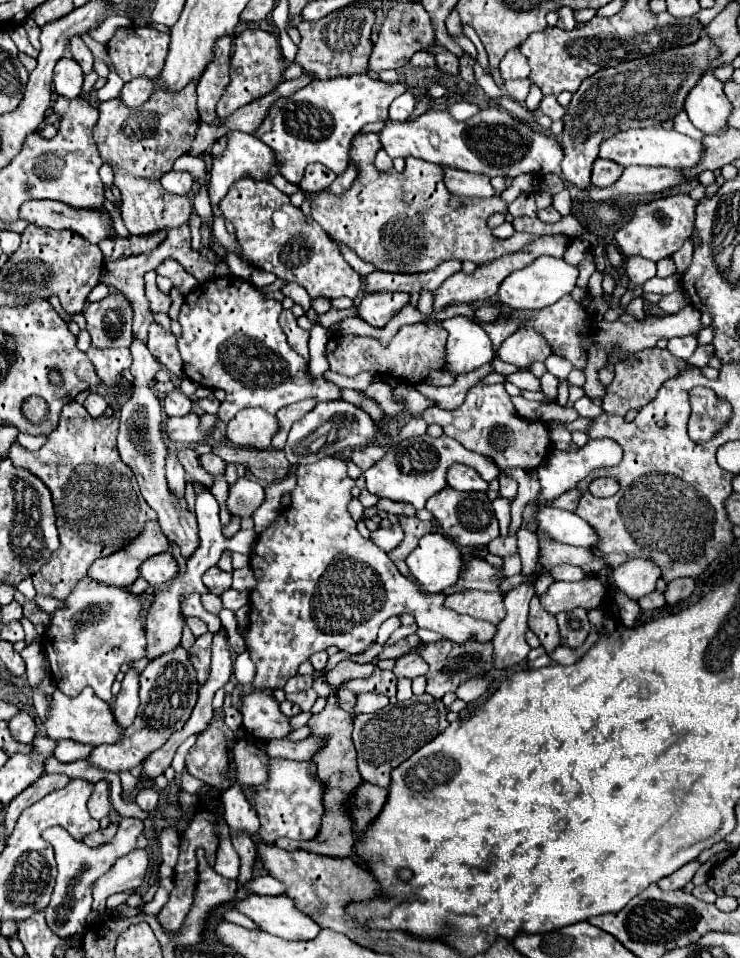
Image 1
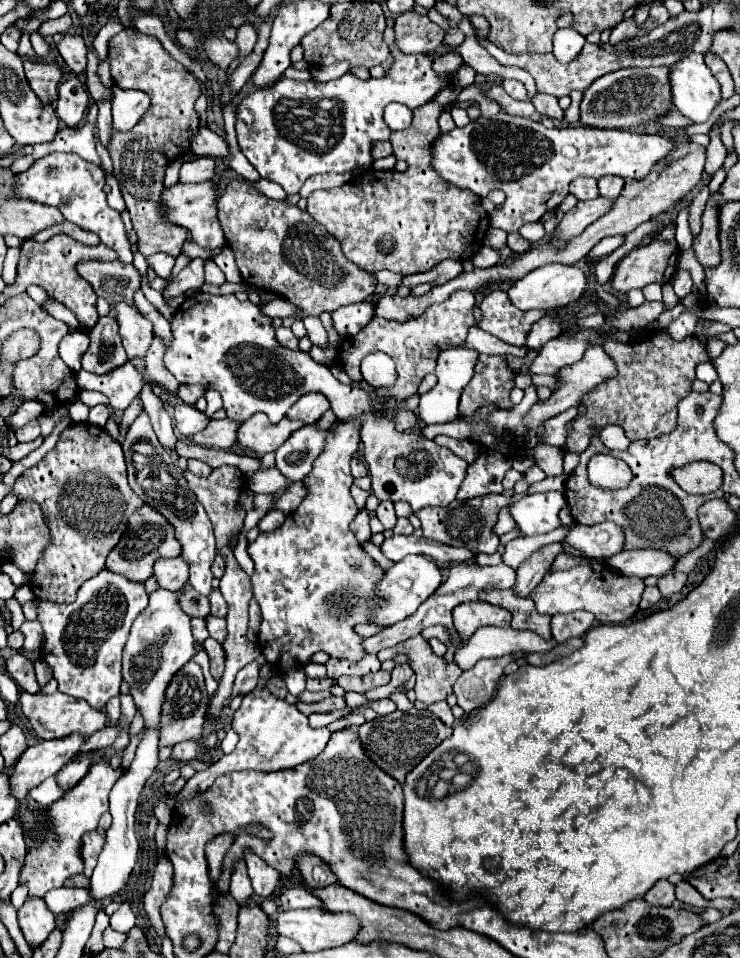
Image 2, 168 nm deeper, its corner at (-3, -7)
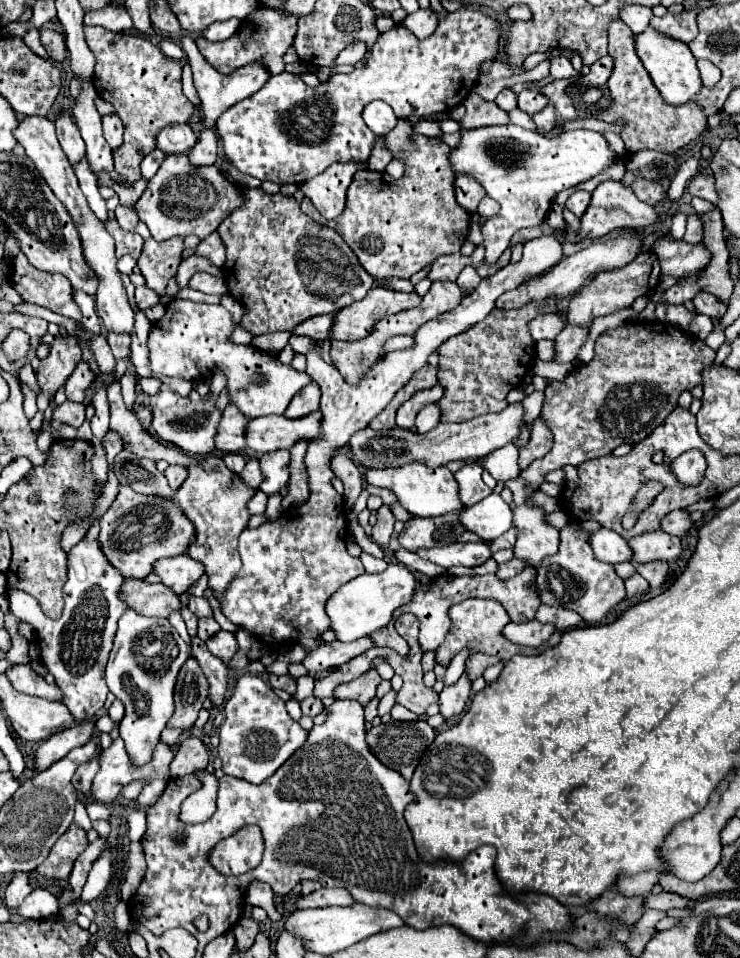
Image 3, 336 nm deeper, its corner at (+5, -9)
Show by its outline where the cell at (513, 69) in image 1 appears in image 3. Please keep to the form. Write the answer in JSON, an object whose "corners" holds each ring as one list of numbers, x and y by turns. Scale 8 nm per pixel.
{"corners":[[501,90,495,98,495,104,501,108,501,110,513,110,517,106,517,96,511,92,511,90]]}

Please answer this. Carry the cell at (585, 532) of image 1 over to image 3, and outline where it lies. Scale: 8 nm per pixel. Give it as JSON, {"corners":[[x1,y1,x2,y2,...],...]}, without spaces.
{"corners":[[599,528,597,532,593,532,591,540,589,540,595,556,601,562,609,562,609,564,619,564,619,562,633,562,633,550,629,550,629,544,625,538,621,538,617,532,607,530,607,528]]}

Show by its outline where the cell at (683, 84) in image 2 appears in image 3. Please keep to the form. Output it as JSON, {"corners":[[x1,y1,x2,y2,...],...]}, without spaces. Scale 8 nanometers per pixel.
{"corners":[[649,26,647,30,635,34,635,52,639,60,643,62,645,70,649,72,653,84,657,86,657,90,669,104,675,104,675,106,685,104,701,90,701,76,697,70,697,60,691,54,687,44,677,42]]}

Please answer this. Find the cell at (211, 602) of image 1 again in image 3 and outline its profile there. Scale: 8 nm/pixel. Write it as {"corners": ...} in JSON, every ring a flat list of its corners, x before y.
{"corners":[[125,578,125,586,121,586,121,594,129,610,137,610,137,614,165,618,173,610,179,610,179,596,173,594,163,584,147,584,145,580]]}

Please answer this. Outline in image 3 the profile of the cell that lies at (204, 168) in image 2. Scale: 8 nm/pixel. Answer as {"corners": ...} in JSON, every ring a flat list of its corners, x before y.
{"corners":[[203,130,197,146,193,146,193,150,189,152,189,160,195,166,205,166,205,164,213,164,217,158,217,144,219,138,215,134,215,130]]}

